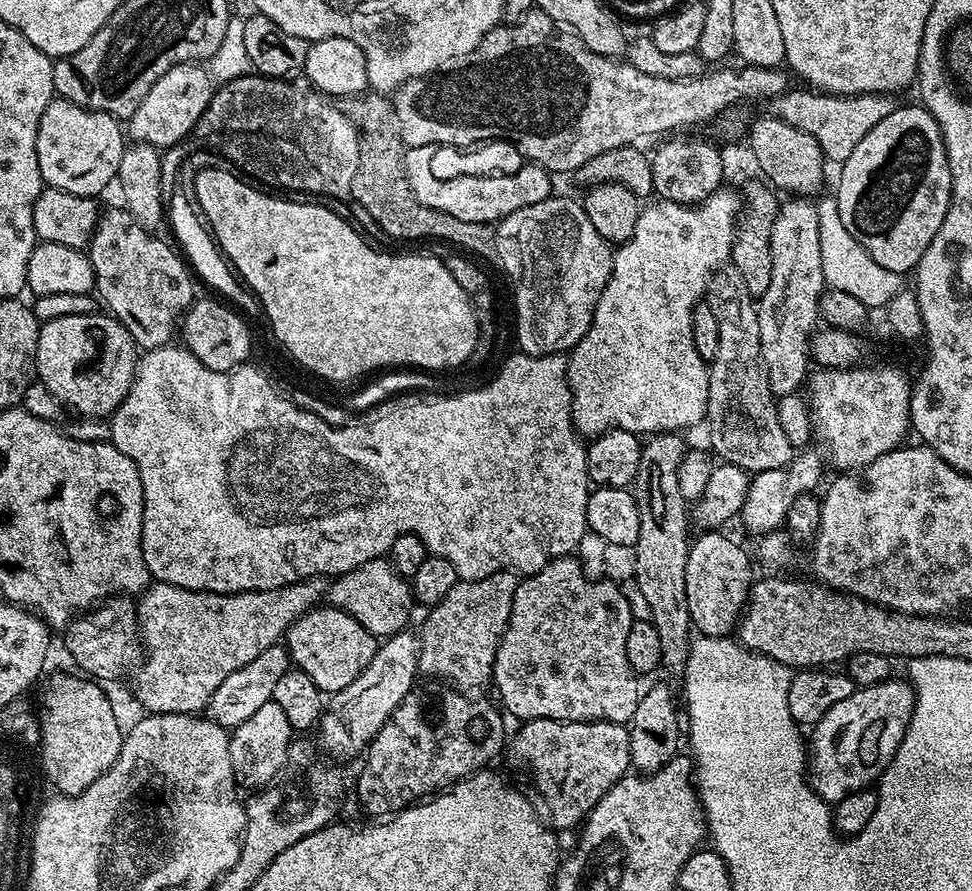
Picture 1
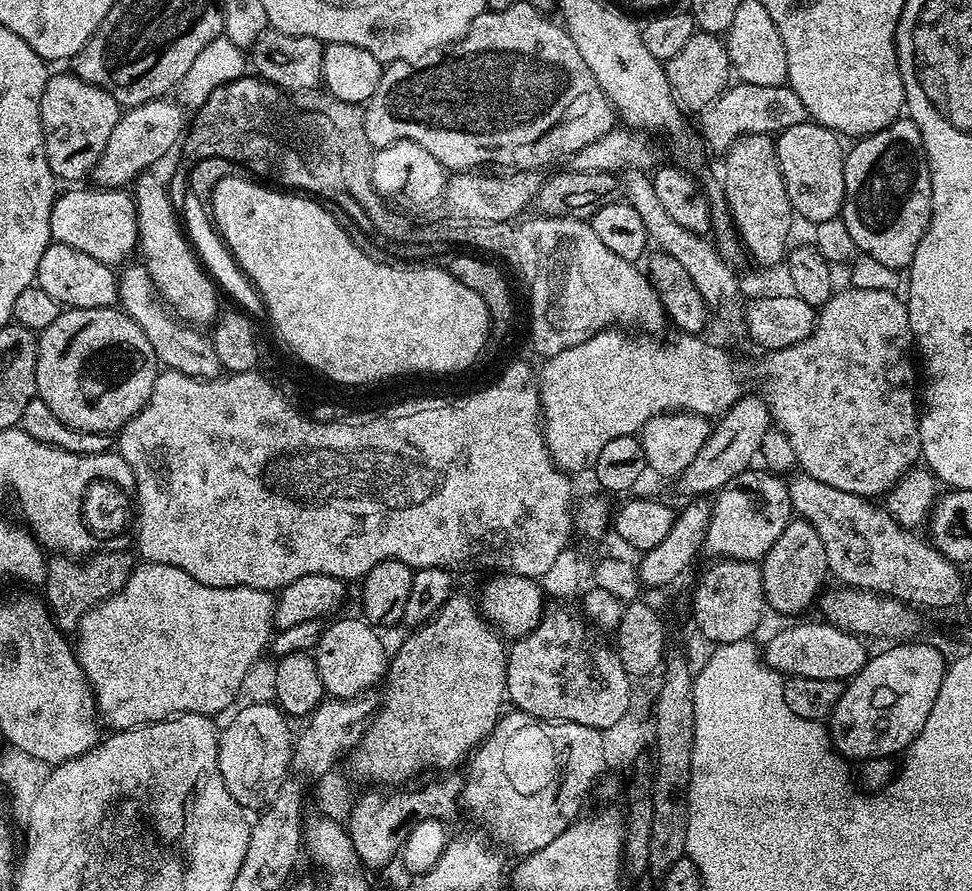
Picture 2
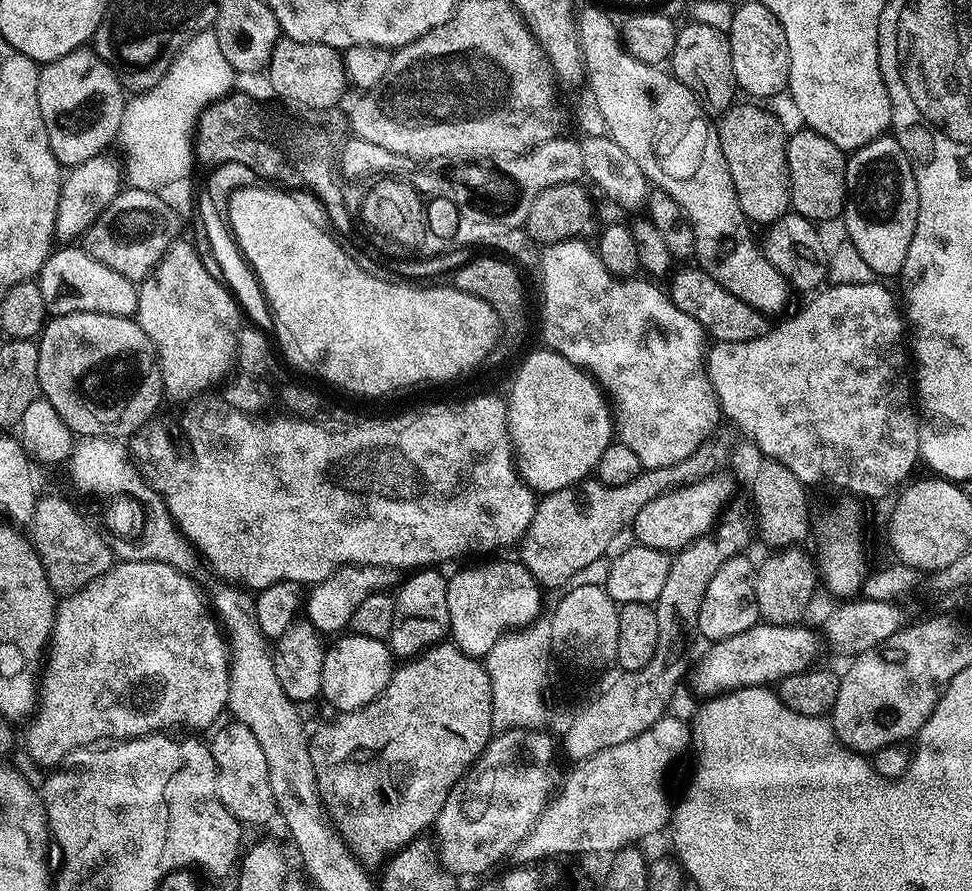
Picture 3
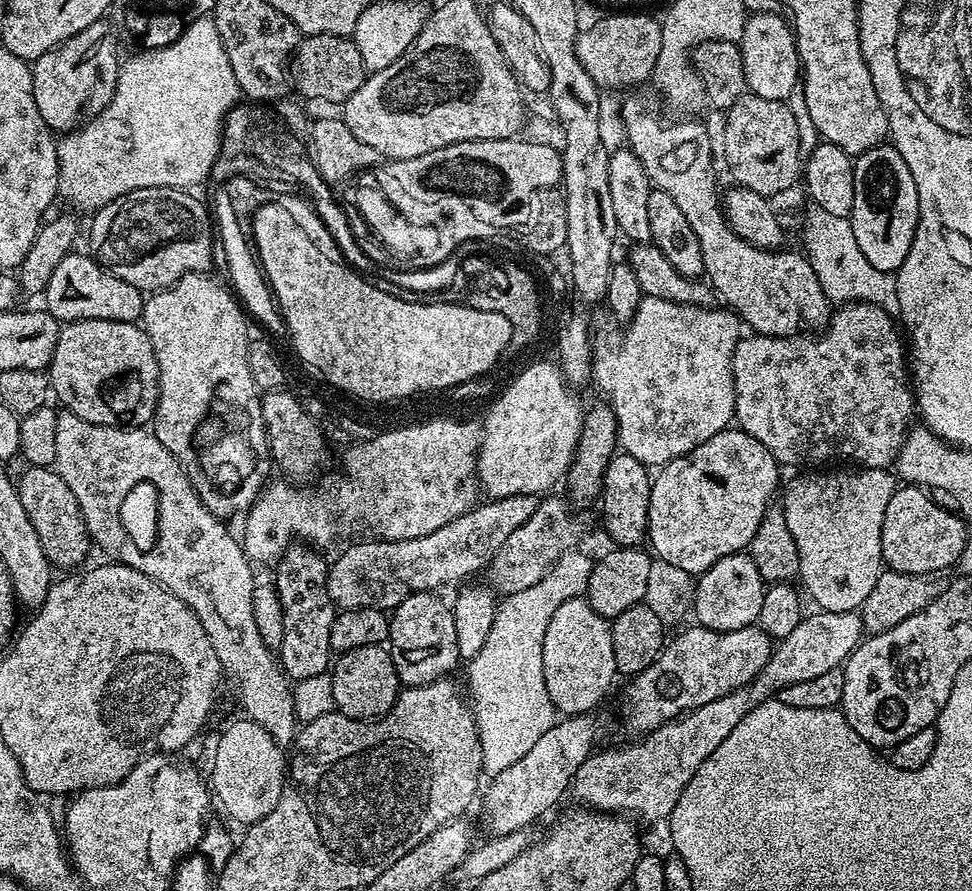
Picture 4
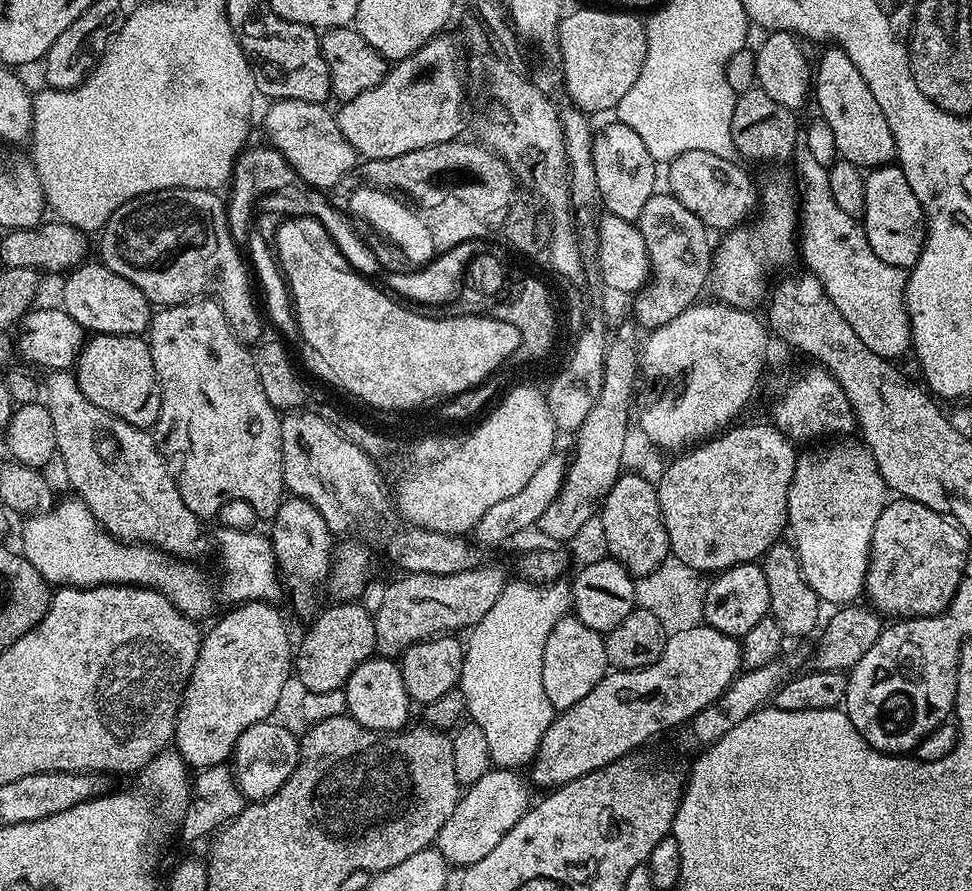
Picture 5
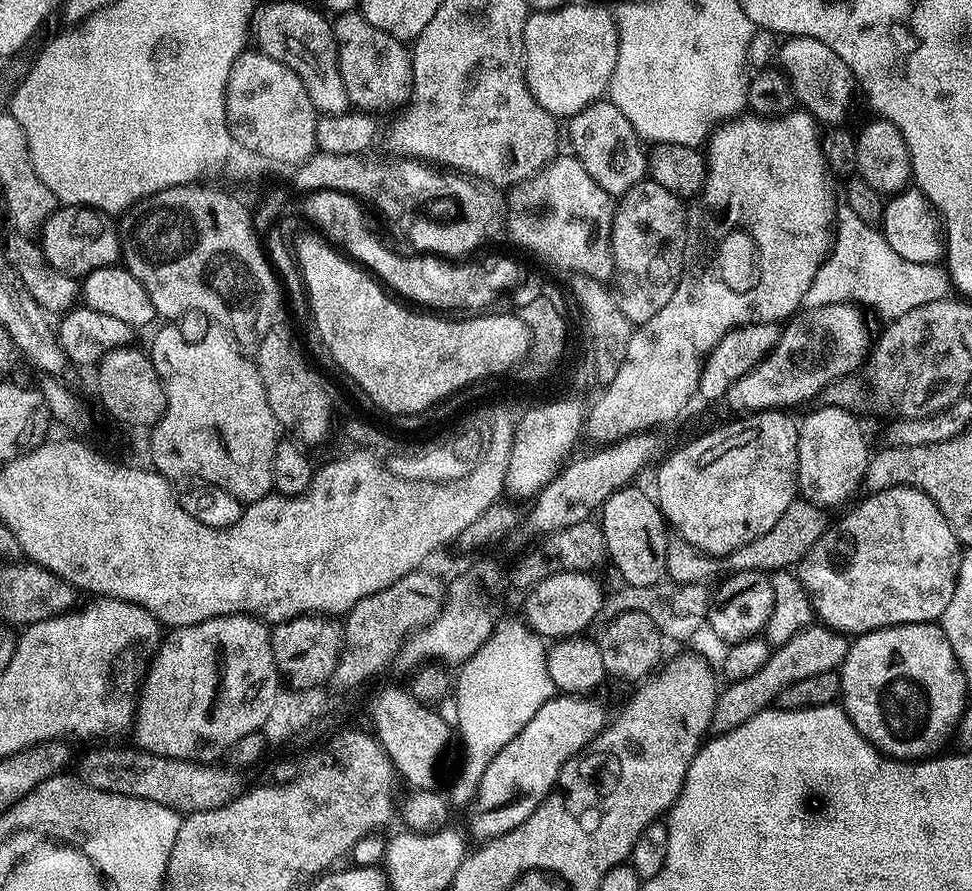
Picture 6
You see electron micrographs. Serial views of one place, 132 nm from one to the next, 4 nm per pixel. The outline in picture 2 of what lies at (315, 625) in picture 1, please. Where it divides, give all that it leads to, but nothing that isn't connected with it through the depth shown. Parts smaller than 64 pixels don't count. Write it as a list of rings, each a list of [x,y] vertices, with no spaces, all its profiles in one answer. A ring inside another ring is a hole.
[[[363,618],[357,620],[336,620],[320,633],[320,641],[314,649],[314,659],[322,686],[329,697],[339,701],[360,698],[367,688],[379,685],[385,679],[390,663],[389,653],[384,653],[381,633]]]

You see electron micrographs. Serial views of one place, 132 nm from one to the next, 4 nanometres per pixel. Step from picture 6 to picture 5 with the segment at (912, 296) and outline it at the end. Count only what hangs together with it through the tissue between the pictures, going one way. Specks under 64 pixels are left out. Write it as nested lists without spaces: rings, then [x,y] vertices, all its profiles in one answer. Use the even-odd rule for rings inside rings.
[[[802,138],[797,139],[792,160],[796,162],[800,184],[798,242],[807,271],[818,279],[835,309],[874,354],[884,359],[897,359],[896,356],[907,353],[911,347],[911,328],[904,306],[905,269],[882,262],[870,250],[861,221],[838,208],[830,193],[828,168],[814,159]]]

